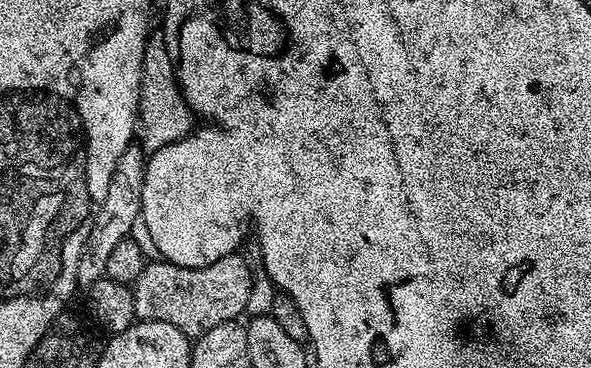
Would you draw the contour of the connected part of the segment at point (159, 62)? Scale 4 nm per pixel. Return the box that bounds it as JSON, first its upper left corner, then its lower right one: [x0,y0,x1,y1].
[138,35,194,153]

